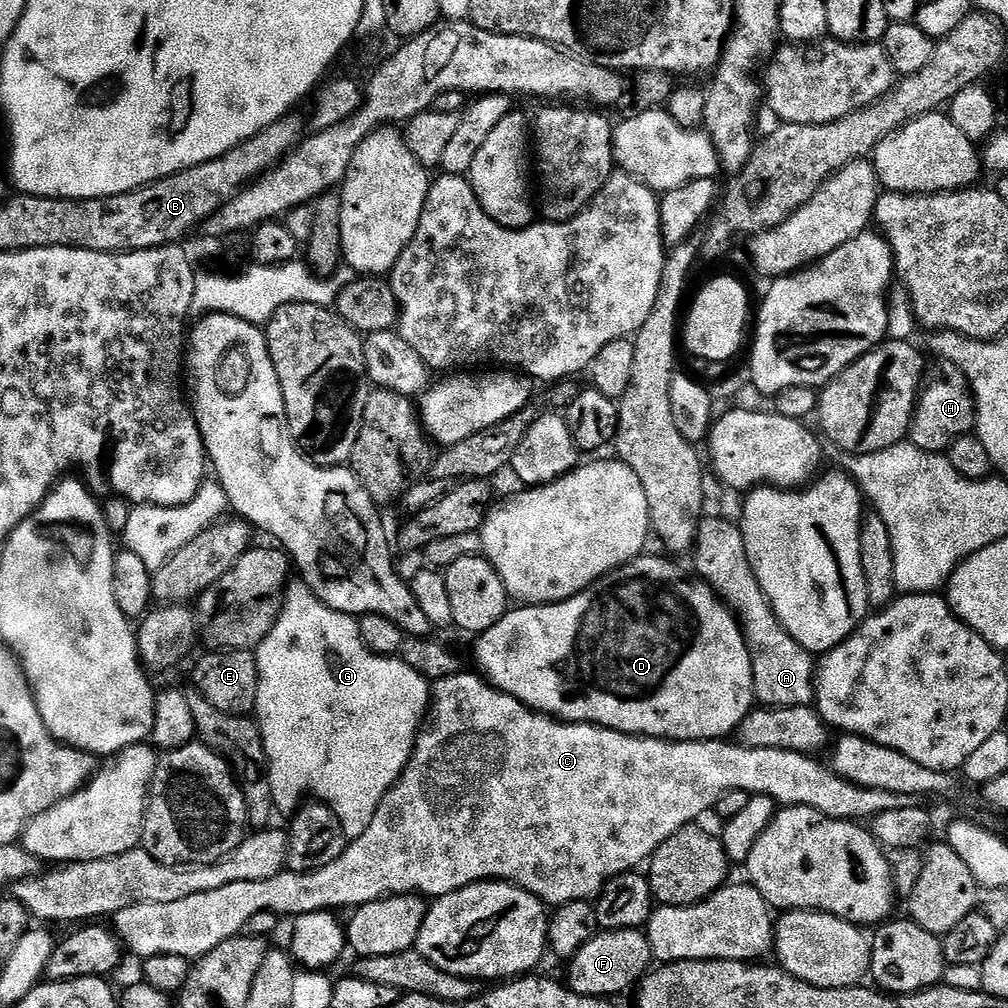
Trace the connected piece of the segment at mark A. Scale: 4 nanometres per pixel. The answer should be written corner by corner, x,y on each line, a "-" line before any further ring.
712,514
700,523
694,549
699,579
731,608
732,615
740,621
744,640
752,655
756,700
770,708
811,705
816,694
814,681
817,661
813,653
807,652
776,619
772,603
762,590
748,561
746,542
739,523
732,521
731,524
723,518
723,515

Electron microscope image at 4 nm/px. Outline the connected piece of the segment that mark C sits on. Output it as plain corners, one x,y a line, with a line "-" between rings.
461,674
459,676
451,676
450,678
446,678
445,680
437,680
435,681
434,687
431,689
430,692
430,715
427,717
426,723
423,725
422,731
416,737
416,749
412,751
411,758
408,759
408,765
404,767
404,772
400,775
399,780
397,780
396,784
394,785
387,794
382,798
382,802
378,806
378,810
374,814
374,822
370,822
370,826
366,826
366,830
364,833
358,837
355,837
349,843
348,848
342,854
342,858
338,858
334,862
330,862
330,866
322,866
318,870
314,870
313,872
294,872
291,870
285,870
283,872
278,873
277,876
274,878
266,878
262,882
234,882
234,886
222,886
222,890
210,890
210,894
194,894
194,898
181,898
179,902
158,902
157,904
135,904
134,906
127,908
126,910
122,910
121,912
116,913
114,917
114,931
117,936
120,937
121,941
123,942
124,946
134,955
140,956
140,958
147,958
153,956
162,956
162,955
182,955
187,958
199,958
205,956
210,950
214,950
214,946
218,946
222,942
226,942
232,936
241,935
245,931
247,923
250,922
255,915
262,915
264,913
275,913
276,916
280,918
285,918
285,916
289,916
289,918
295,918
301,916
302,914
310,914
311,912
330,912
333,910
341,910
340,908
348,908
347,910
355,910
361,908
364,904
369,904
370,902
374,902
375,900
384,900
387,896
407,896
409,894
419,894
425,898
439,898
441,896
445,896
446,894
450,894
451,892
456,892
460,888
465,888
466,886
470,886
471,884
479,884
481,882
507,882
509,884
517,884
520,888
525,888
527,892
532,892
534,895
538,897
539,900
544,901
545,905
548,906
559,906
561,904
565,904
566,902
570,902
571,900
592,900
593,898
599,897
600,892
603,890
605,884
608,881
613,880
616,876
621,876
623,872
631,872
633,870
639,869
645,862
651,861
653,854
656,853
658,850
658,846
662,846
662,842
666,842
666,838
670,838
670,834
674,834
678,830
682,830
683,828
689,827
693,822
699,821
696,820
699,818
703,812
711,813
713,809
715,809
717,802
724,795
728,792
733,792
734,790
742,790
743,792
751,792
758,796
770,796
773,800
776,801
777,805
780,806
795,806
801,804
802,806
806,806
807,808
813,808
814,810
818,810
822,813
823,816
829,816
831,820
851,820
853,822
864,822
867,821
869,818
875,818
876,816
882,814
884,811
894,810
895,808
900,807
910,807
914,804
913,797
910,796
896,796
893,792
887,792
886,790
878,790
877,788
863,788
862,786
858,786
854,782
850,782
846,778
842,778
837,772
833,772
831,767
827,763
819,764
819,759
813,758
811,755
804,755
802,753
792,753
790,750
782,750
782,749
752,749
744,747
743,744
739,742
733,742
733,744
728,744
732,742
725,742
723,739
719,740
694,740
691,742
673,742
671,740
653,740
651,738
645,738
643,736
627,736
625,732
615,732
614,730
610,730
609,728
601,728
594,724
574,724
571,722
565,722
563,720
557,720
551,716
545,716
542,712
533,712
531,708
528,708
523,704
520,700
515,700
510,694
506,694
505,692
500,692
497,688
492,687
491,684
488,683
487,680
481,678
479,675
476,676
468,676
469,674

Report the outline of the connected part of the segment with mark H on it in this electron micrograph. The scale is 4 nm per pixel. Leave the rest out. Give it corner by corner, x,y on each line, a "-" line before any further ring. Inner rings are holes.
940,358
935,361
937,364
930,368
930,375
923,385
922,391
916,402
916,410
912,413
912,431
910,433
910,443
918,446
927,452
937,454
943,453
955,440
969,435
976,426
976,396
972,392
970,382
954,362

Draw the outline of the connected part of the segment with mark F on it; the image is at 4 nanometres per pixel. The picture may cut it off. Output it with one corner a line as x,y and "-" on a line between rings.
614,928
601,931
570,961
568,976
572,991
580,996
616,998
619,992
639,985
653,967
654,957
647,935
639,928

